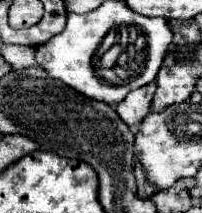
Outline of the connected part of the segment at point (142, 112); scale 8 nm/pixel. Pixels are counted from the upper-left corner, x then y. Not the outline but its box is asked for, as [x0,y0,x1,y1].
[117,83,157,129]

